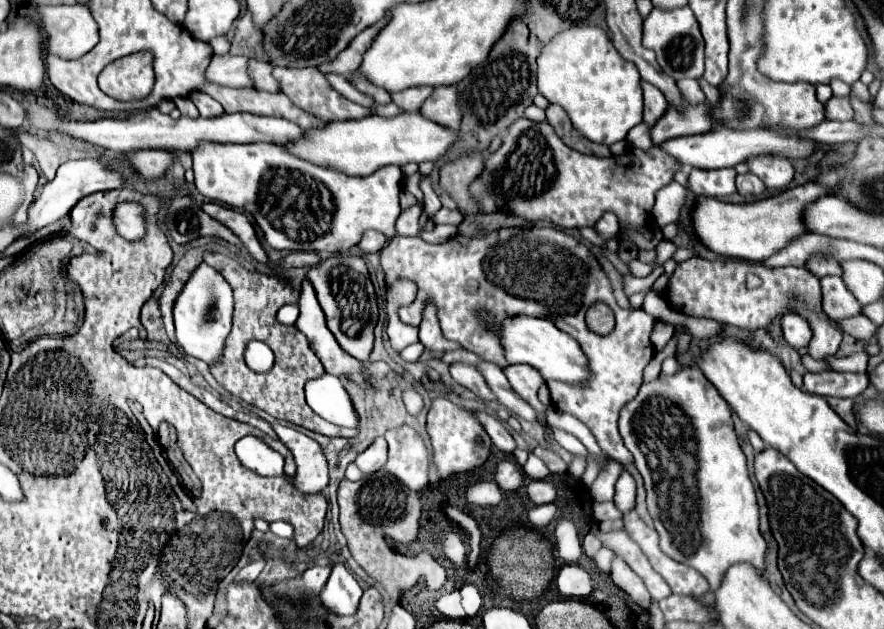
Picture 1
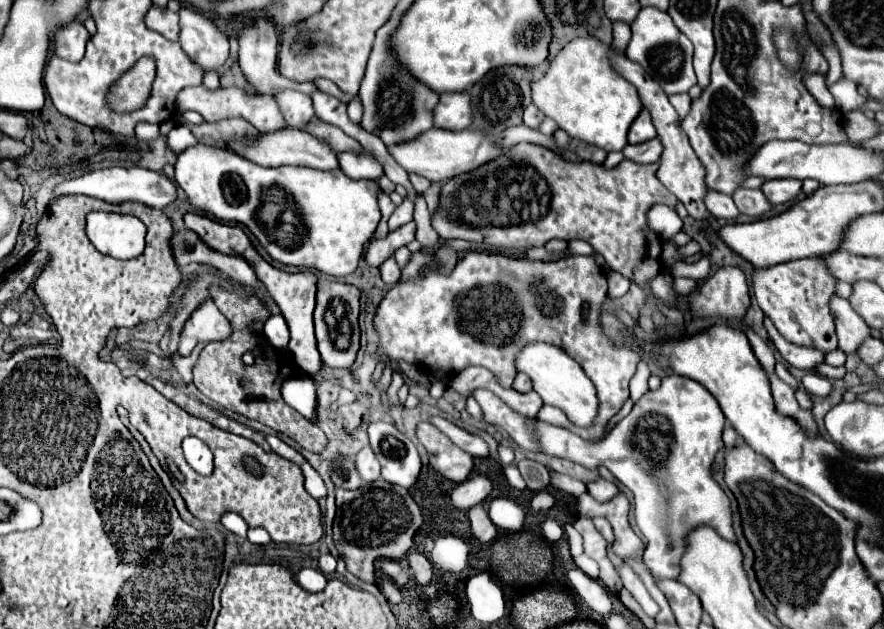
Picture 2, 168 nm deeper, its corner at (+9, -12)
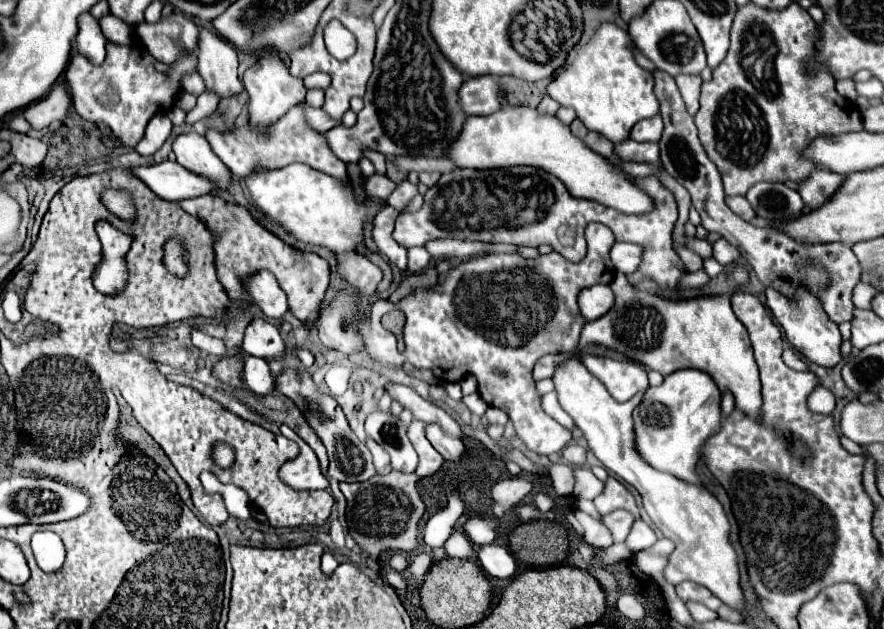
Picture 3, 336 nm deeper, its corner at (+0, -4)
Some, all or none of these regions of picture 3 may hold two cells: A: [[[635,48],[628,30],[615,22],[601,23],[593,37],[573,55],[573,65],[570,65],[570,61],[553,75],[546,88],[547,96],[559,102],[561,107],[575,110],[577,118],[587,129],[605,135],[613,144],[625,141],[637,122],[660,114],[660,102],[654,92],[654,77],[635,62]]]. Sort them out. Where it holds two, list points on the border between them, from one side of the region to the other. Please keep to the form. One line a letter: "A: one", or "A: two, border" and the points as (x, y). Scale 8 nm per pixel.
A: one

